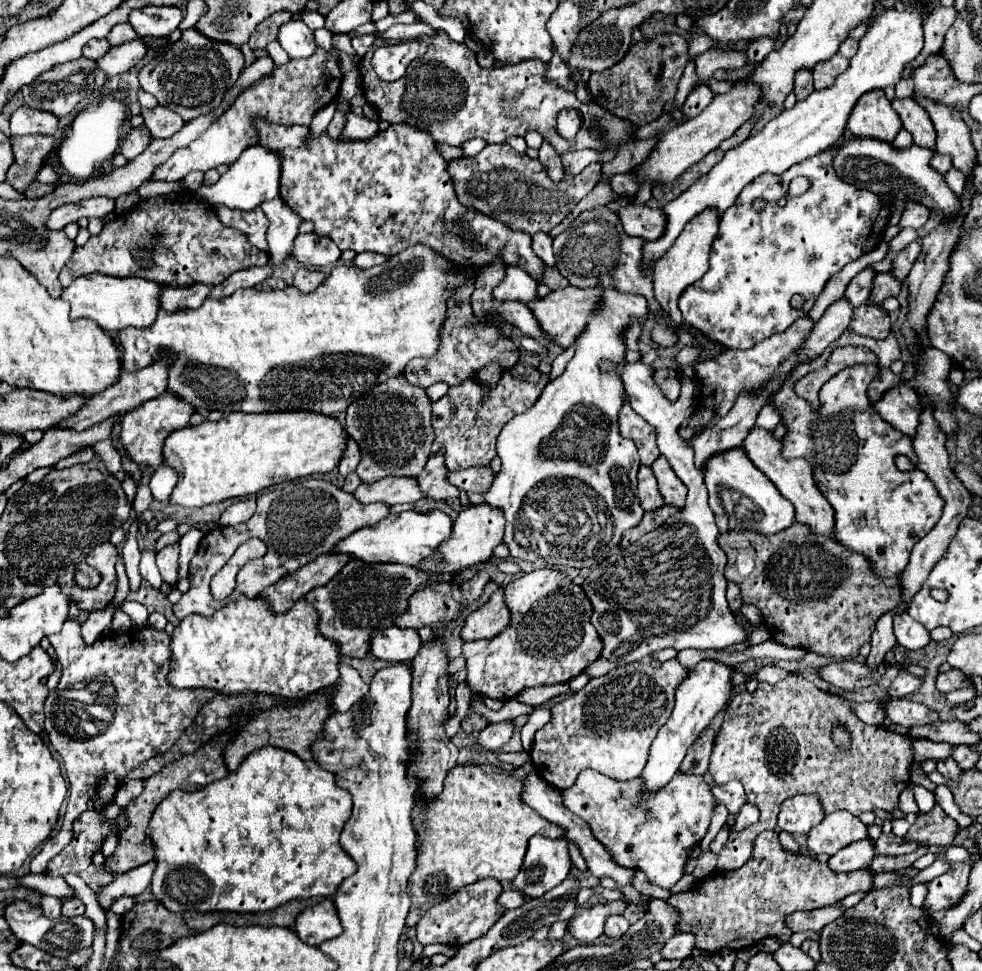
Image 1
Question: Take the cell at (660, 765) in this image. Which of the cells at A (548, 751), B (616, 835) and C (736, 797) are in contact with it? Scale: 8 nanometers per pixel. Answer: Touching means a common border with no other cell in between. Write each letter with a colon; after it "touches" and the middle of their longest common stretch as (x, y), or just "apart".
A: touches (663, 724)
B: touches (659, 788)
C: apart

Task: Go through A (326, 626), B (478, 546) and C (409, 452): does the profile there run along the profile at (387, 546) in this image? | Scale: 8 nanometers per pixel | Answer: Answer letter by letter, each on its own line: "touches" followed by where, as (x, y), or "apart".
A: touches (384, 562)
B: touches (439, 546)
C: apart

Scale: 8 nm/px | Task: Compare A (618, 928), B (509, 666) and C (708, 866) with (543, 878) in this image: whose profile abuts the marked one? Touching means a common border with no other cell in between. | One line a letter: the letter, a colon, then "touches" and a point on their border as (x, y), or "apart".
A: apart
B: apart
C: apart

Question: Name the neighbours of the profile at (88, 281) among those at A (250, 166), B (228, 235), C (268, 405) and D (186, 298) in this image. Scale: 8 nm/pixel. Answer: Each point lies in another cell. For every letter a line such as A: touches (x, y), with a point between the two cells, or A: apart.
A: apart
B: touches (116, 277)
C: touches (140, 327)
D: touches (160, 295)

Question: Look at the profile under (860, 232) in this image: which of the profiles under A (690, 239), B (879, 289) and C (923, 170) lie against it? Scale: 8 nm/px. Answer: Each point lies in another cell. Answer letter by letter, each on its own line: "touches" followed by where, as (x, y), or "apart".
A: touches (702, 275)
B: apart
C: touches (850, 182)

